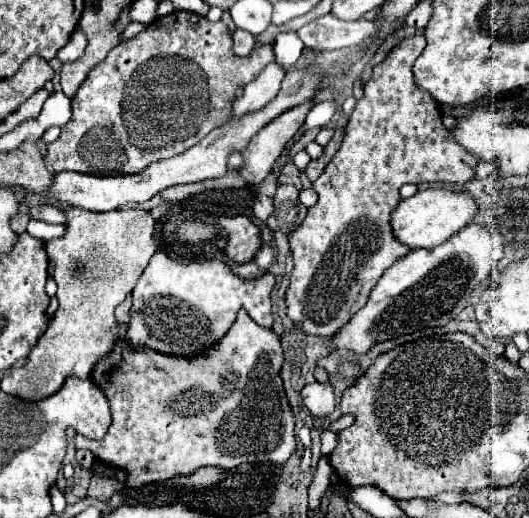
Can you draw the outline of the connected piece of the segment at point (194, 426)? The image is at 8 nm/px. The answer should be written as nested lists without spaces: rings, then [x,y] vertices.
[[[239,310],[229,332],[209,350],[195,356],[163,354],[145,346],[133,348],[127,342],[127,324],[117,324],[117,340],[113,350],[95,364],[91,378],[109,400],[113,422],[103,440],[75,436],[75,448],[91,450],[97,460],[127,472],[131,486],[145,482],[161,482],[173,476],[189,476],[203,466],[235,468],[243,462],[283,464],[295,450],[293,414],[279,378],[283,350],[279,336],[251,320],[245,310]]]

